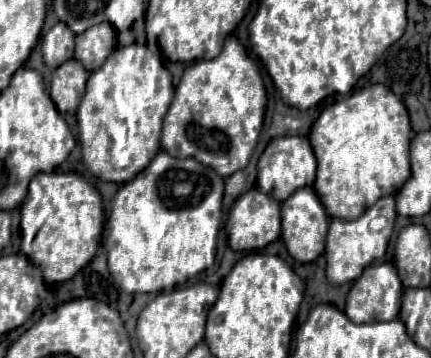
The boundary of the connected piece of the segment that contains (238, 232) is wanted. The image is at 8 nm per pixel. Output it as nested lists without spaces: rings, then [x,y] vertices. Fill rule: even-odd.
[[[258,188],[248,190],[230,208],[226,220],[226,232],[232,250],[256,250],[268,246],[281,235],[280,202],[270,198],[268,194],[262,194]]]

